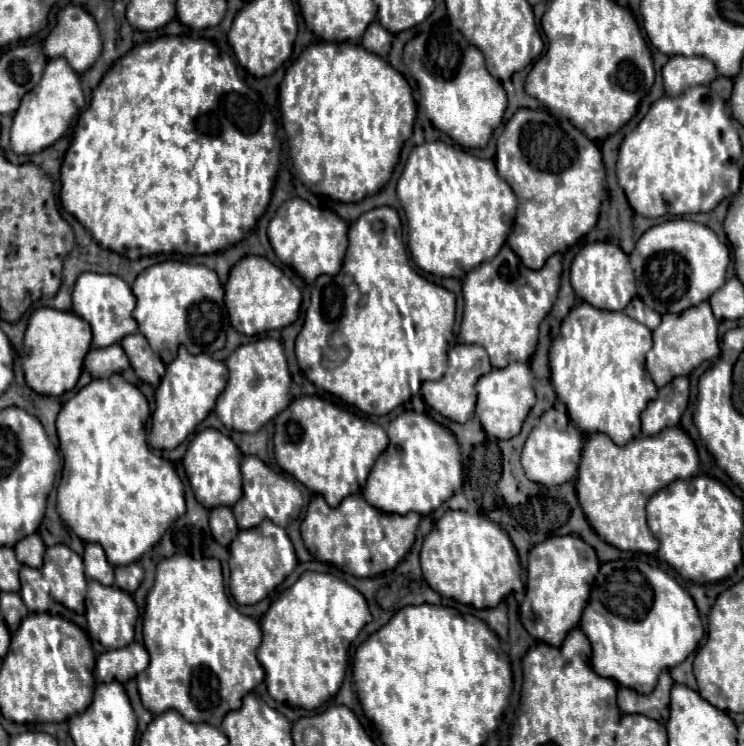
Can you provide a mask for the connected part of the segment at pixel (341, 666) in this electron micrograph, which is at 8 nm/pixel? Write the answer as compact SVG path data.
M304 572L262 616L264 640L258 660L266 672L268 694L276 702L314 710L332 698L346 674L350 642L372 620L364 596L348 582L322 572Z

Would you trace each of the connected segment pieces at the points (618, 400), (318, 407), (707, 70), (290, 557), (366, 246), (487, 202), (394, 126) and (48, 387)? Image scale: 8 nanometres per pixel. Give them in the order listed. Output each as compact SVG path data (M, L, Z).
M578 302L564 318L558 338L550 346L550 370L552 386L558 400L566 404L570 420L582 432L602 432L612 438L618 446L626 446L634 436L640 434L640 412L656 398L658 388L646 372L644 358L652 348L652 332L648 326L630 318L624 312L608 312L594 308L588 302Z
M318 396L296 398L276 416L274 424L274 454L278 466L302 482L310 492L322 494L330 506L338 506L348 494L360 492L372 462L388 446L388 436L382 426L358 418Z
M672 56L662 68L664 90L668 96L682 94L688 86L710 84L716 78L716 68L708 58L702 56Z
M270 520L262 524L240 530L240 534L232 540L230 550L230 594L238 604L256 604L264 600L298 564L294 546L284 528L276 526Z
M380 206L364 212L350 224L342 270L336 276L320 276L312 284L310 306L296 338L296 358L312 384L366 414L382 416L418 394L424 381L440 380L444 376L448 340L453 338L454 314L454 294L422 278L412 268L402 242L402 222L398 212L390 206Z
M440 140L424 142L410 152L398 180L398 200L406 212L407 246L416 266L452 278L462 278L500 250L518 206L492 160L476 158Z
M354 42L308 44L300 58L286 70L279 86L279 102L290 149L289 170L310 192L318 194L320 186L320 194L338 202L360 202L366 196L376 194L390 180L400 148L412 136L416 118L416 104L406 78L394 70L386 58L376 56Z
M38 308L30 320L24 334L24 358L22 368L28 386L44 396L60 396L76 386L82 362L92 344L92 330L84 318L74 312L62 312L56 308Z

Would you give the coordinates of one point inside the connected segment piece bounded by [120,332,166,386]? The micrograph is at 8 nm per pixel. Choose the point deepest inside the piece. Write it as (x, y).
(148, 367)

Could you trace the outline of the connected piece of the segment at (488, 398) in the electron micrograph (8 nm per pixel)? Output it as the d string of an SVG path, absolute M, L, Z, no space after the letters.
M512 362L506 368L494 368L488 372L484 378L476 382L478 390L478 400L476 400L476 416L486 430L486 434L500 438L500 440L510 440L516 436L534 406L534 390L532 390L532 372L526 362Z

